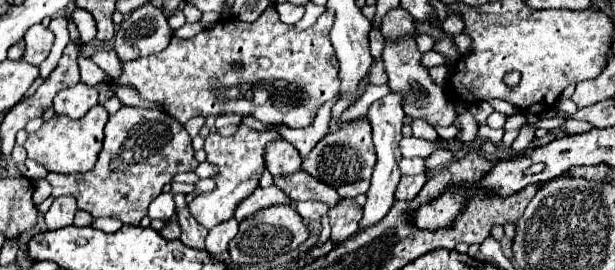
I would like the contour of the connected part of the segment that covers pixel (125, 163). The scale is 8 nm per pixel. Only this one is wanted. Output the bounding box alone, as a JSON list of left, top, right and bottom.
[45,107,197,227]

